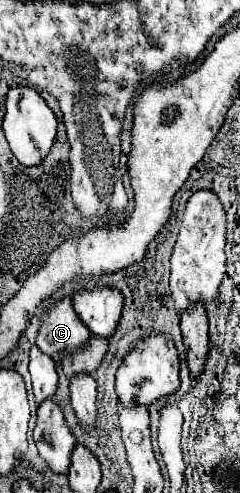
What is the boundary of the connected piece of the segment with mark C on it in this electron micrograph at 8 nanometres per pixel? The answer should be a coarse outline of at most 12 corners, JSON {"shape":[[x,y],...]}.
{"shape":[[71,298],[43,316],[37,346],[55,362],[81,350],[91,332]]}

